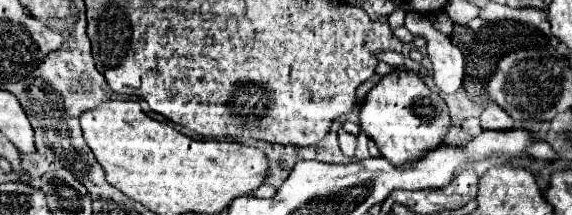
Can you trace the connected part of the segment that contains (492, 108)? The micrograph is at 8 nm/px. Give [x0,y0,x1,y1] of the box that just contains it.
[481,101,515,131]

